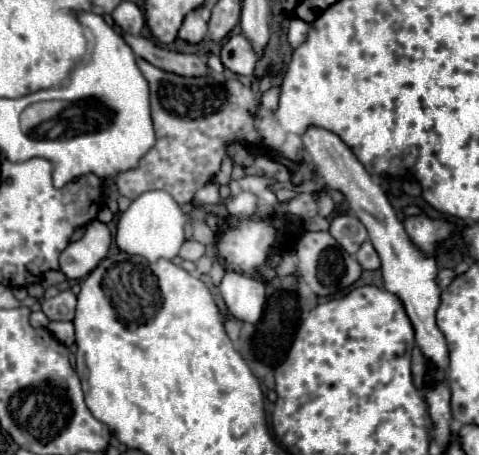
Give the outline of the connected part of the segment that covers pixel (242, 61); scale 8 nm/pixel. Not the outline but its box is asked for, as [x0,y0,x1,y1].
[221,35,257,75]

